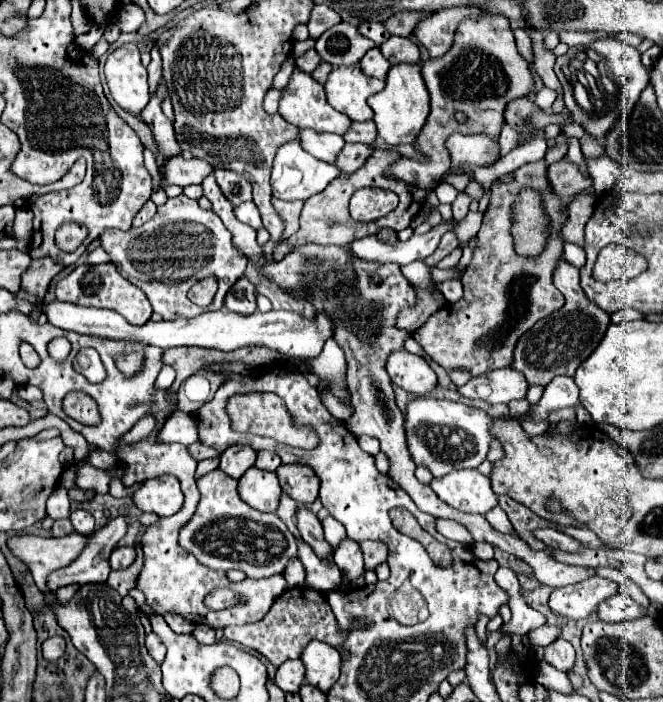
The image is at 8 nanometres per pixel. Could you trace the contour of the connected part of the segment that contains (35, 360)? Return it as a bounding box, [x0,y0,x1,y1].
[21,343,41,369]

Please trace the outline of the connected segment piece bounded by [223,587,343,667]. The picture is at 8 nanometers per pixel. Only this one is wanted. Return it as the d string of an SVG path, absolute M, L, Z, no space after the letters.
M291 587L287 589L271 607L271 611L259 621L251 625L231 625L223 629L225 637L233 643L239 643L247 649L253 649L267 657L269 663L279 667L283 661L297 659L301 656L303 649L311 641L325 641L333 647L339 647L339 629L335 627L335 617L331 615L331 607L327 603L325 593L313 591L309 587Z

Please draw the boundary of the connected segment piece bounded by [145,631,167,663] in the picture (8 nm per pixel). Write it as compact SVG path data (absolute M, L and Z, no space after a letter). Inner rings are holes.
M151 631L149 635L147 635L147 649L149 649L149 653L153 655L153 659L157 661L157 663L163 663L163 659L165 659L165 645L163 645L163 641Z

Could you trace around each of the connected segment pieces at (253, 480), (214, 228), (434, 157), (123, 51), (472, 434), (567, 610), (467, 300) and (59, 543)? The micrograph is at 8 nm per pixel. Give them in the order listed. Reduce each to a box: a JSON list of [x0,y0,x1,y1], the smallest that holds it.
[[239,467,281,513],[99,195,247,319],[383,11,533,191],[105,43,149,115],[405,397,493,479],[549,577,617,619],[413,159,569,377],[7,533,87,591]]

